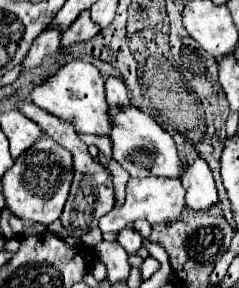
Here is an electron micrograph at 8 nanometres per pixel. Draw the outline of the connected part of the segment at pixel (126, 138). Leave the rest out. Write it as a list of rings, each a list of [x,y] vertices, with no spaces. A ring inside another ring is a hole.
[[[107,106],[109,118],[113,122],[113,130],[109,132],[111,144],[113,144],[113,160],[119,162],[129,176],[169,176],[169,178],[179,178],[183,174],[183,162],[179,160],[175,142],[169,132],[165,132],[149,114],[141,112],[135,106],[125,106],[125,108],[115,108]],[[139,150],[147,150],[151,158],[129,158],[137,156]]]

